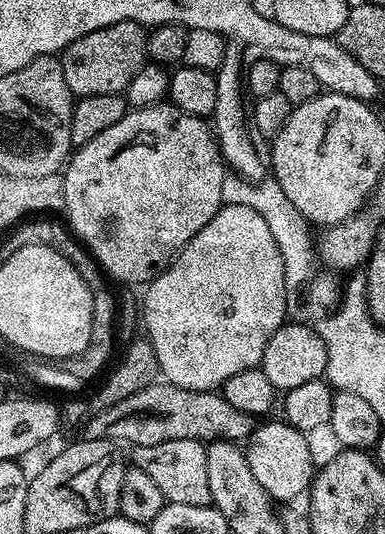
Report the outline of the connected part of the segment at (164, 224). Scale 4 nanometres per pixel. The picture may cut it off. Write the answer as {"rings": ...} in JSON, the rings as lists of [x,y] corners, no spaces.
{"rings":[[[170,102],[155,104],[149,108],[137,108],[129,110],[122,118],[122,122],[114,122],[114,126],[110,126],[110,130],[102,130],[102,134],[98,134],[98,138],[90,138],[90,142],[79,145],[71,153],[62,172],[64,181],[62,212],[63,215],[68,215],[66,224],[73,237],[91,253],[93,259],[111,279],[113,276],[114,279],[121,280],[124,284],[147,286],[152,283],[154,277],[161,276],[167,270],[178,253],[188,245],[190,238],[194,238],[194,234],[198,234],[198,230],[202,230],[202,226],[206,226],[206,222],[210,222],[210,218],[214,218],[216,211],[224,204],[222,182],[225,175],[226,165],[224,159],[220,157],[220,148],[216,145],[215,135],[211,127],[201,117],[186,114]]]}

